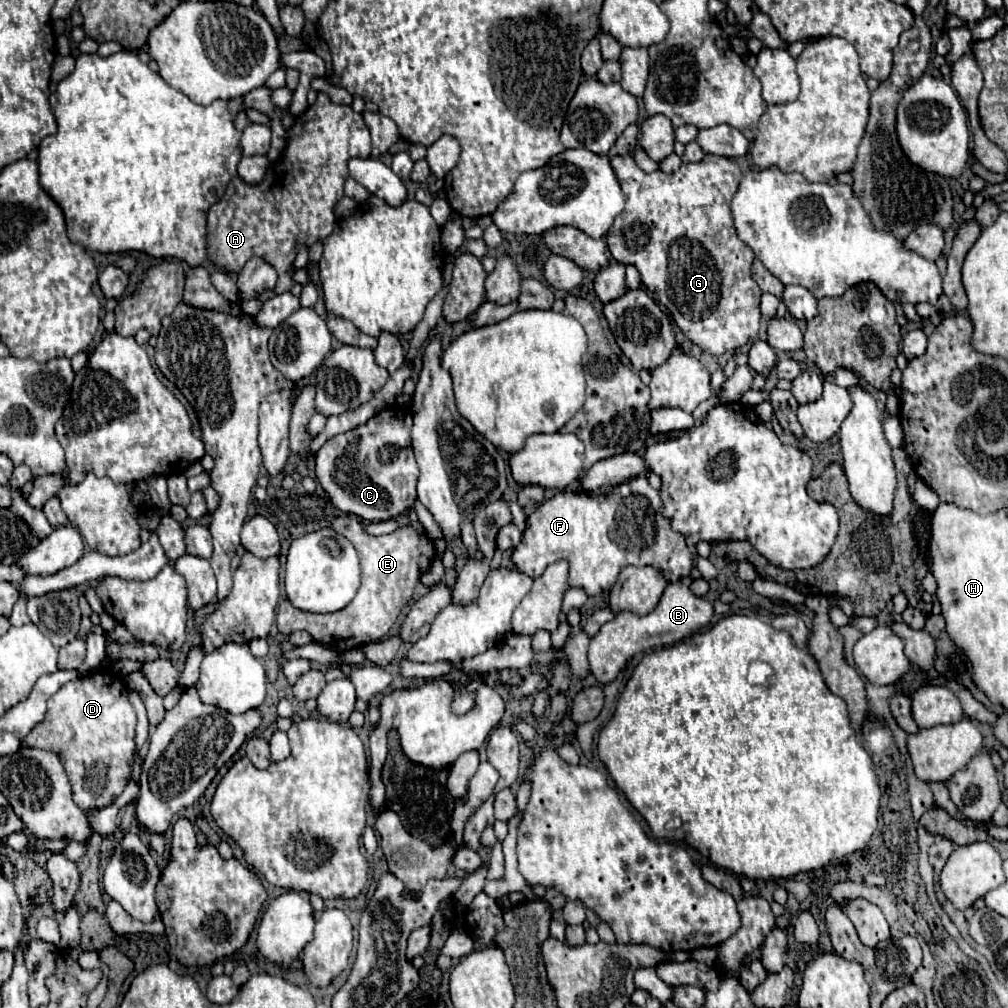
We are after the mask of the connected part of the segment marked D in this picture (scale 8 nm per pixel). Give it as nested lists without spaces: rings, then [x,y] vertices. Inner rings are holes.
[[[93,671],[85,677],[67,683],[49,699],[45,719],[31,729],[31,733],[23,739],[21,745],[53,751],[67,771],[73,789],[73,801],[83,811],[93,811],[109,807],[123,793],[128,783],[135,751],[135,725],[137,715],[127,699],[127,687],[121,683],[121,679],[109,671]]]

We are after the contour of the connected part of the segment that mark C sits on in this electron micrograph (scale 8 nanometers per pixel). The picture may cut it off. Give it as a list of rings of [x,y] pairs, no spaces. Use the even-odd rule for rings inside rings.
[[[393,405],[375,417],[371,417],[365,425],[359,425],[347,433],[331,437],[317,453],[317,481],[329,495],[329,501],[335,509],[343,513],[357,515],[365,521],[387,521],[405,511],[409,511],[417,499],[415,483],[417,483],[417,463],[411,449],[411,411],[407,405]]]

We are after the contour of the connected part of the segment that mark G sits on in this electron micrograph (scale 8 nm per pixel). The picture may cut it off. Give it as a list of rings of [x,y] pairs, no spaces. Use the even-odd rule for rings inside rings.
[[[615,155],[609,161],[625,193],[625,209],[615,217],[615,223],[605,237],[613,259],[625,267],[637,267],[643,287],[671,311],[677,327],[707,355],[719,357],[757,337],[761,291],[751,279],[751,263],[755,255],[737,237],[729,209],[731,197],[741,181],[741,171],[735,161],[707,155],[699,163],[683,163],[673,175],[665,175],[663,171],[645,173],[637,167],[631,155]]]

